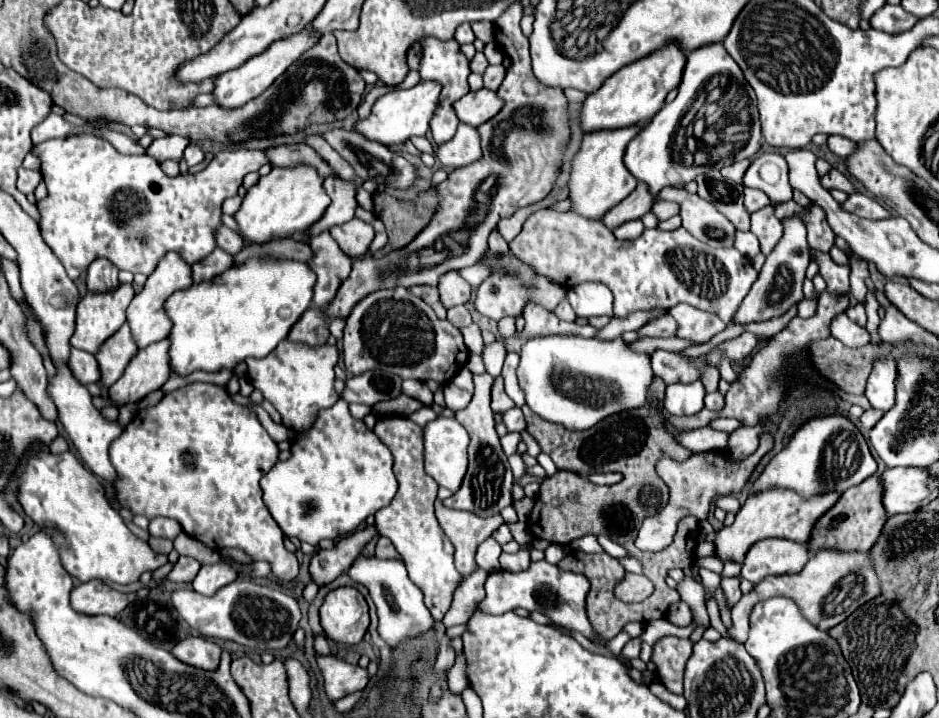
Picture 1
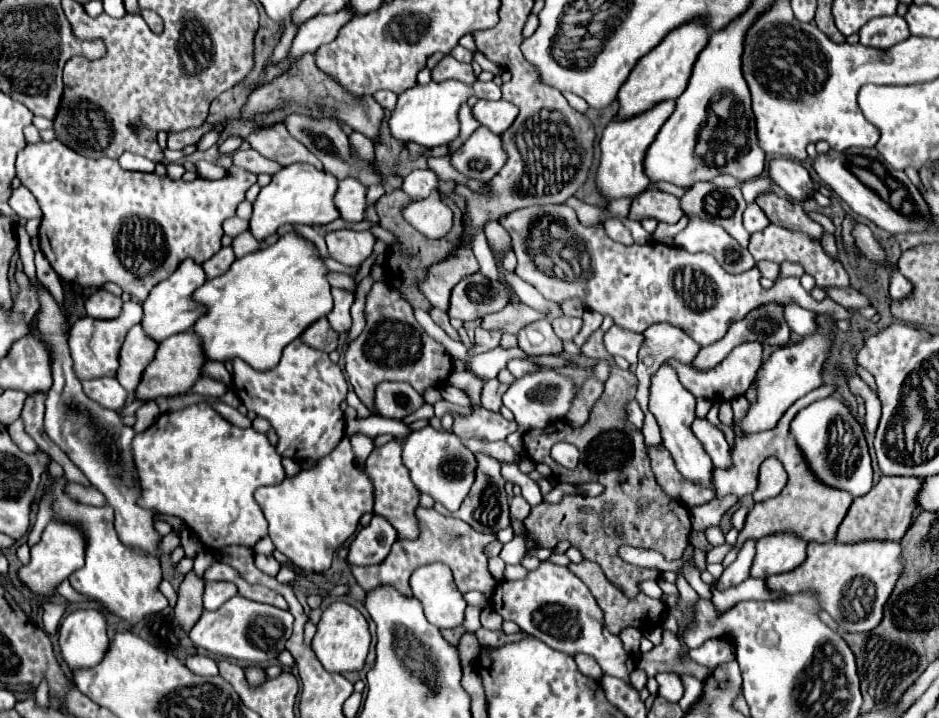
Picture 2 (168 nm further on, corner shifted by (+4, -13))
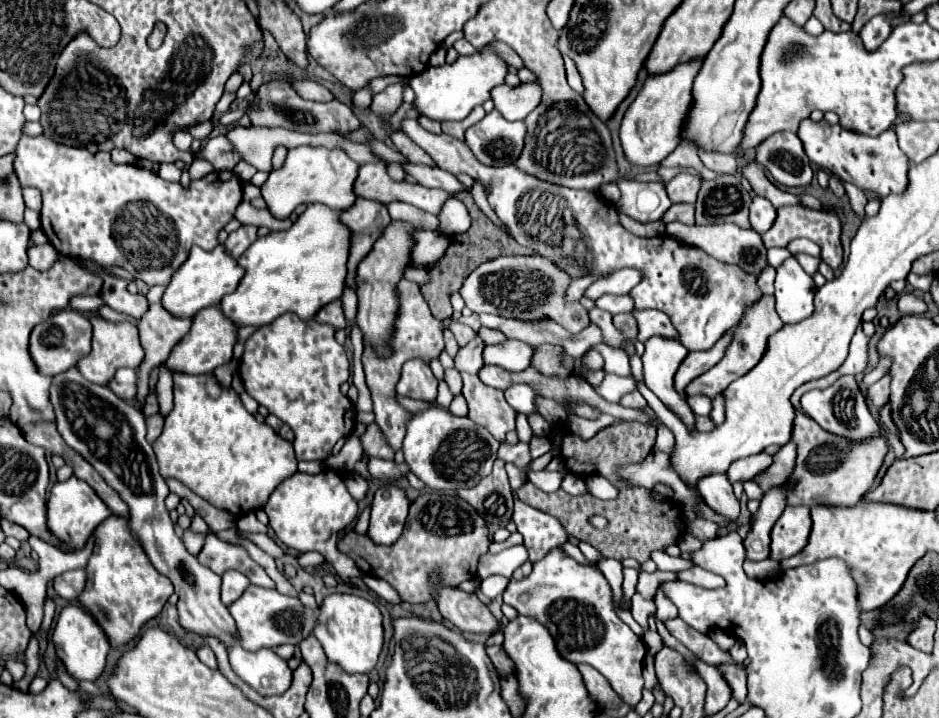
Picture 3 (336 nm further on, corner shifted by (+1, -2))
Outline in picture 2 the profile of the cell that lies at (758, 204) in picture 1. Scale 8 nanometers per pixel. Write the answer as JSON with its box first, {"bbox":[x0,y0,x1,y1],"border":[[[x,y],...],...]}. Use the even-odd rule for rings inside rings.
{"bbox":[743,204,769,234],"border":[[[747,204],[745,214],[743,214],[743,224],[745,224],[747,232],[753,234],[753,232],[763,230],[769,224],[769,220],[767,220],[767,216],[763,214],[763,210],[757,204]]]}

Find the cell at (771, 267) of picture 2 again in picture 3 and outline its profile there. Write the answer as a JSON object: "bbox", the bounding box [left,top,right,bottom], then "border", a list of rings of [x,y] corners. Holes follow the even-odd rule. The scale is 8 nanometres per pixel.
{"bbox":[776,257,816,323],"border":[[[794,257],[780,265],[776,275],[776,313],[784,323],[798,323],[814,313],[816,285]]]}

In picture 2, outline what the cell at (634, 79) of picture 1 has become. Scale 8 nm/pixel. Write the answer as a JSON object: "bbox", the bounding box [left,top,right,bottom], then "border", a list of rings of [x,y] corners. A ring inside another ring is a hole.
{"bbox":[615,20,707,120],"border":[[[693,20],[693,24],[683,24],[681,28],[669,32],[669,36],[665,36],[665,40],[661,40],[659,46],[655,46],[649,54],[645,54],[637,62],[625,84],[619,88],[617,94],[619,110],[615,120],[627,120],[637,114],[643,114],[663,100],[677,100],[683,94],[695,58],[705,48],[705,44],[707,44],[707,30],[703,28],[701,20]]]}

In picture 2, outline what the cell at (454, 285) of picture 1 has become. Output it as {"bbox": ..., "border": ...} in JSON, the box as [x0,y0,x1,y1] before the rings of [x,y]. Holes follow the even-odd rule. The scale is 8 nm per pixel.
{"bbox":[447,272,509,322],"border":[[[481,272],[461,280],[449,300],[447,314],[451,318],[459,318],[463,322],[483,318],[485,314],[499,312],[505,304],[509,304],[509,294],[505,292],[503,284],[489,282]]]}

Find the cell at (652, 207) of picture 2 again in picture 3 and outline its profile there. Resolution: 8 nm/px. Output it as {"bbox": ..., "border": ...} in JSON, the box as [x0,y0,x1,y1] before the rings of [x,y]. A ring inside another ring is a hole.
{"bbox":[668,173,702,203],"border":[[[678,173],[668,185],[668,197],[674,203],[696,203],[696,195],[702,187],[702,177],[700,175],[690,175],[690,173]]]}

